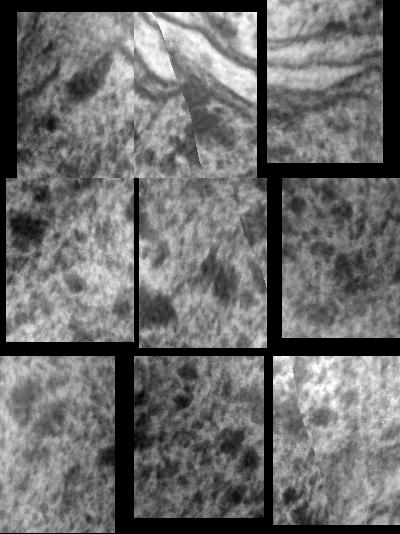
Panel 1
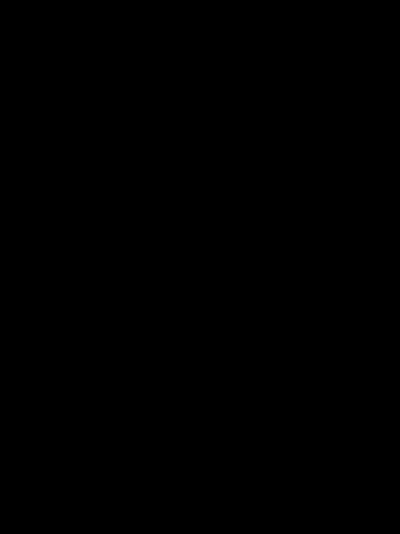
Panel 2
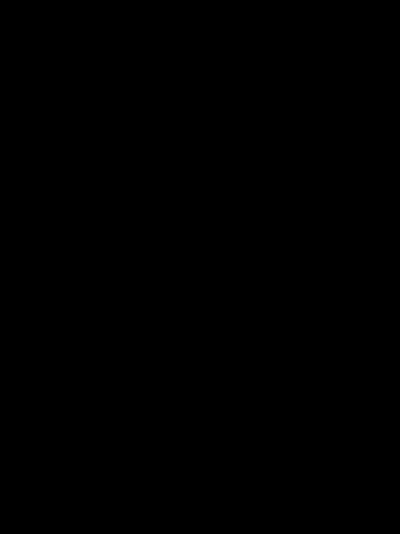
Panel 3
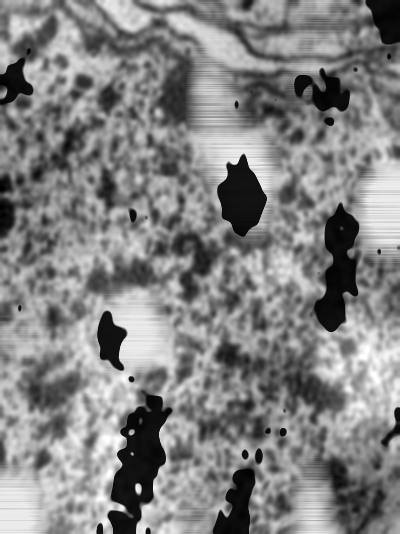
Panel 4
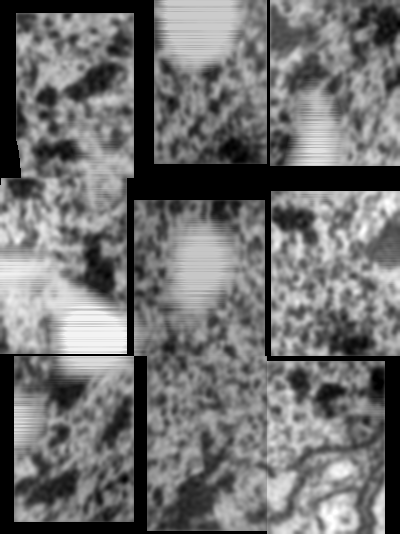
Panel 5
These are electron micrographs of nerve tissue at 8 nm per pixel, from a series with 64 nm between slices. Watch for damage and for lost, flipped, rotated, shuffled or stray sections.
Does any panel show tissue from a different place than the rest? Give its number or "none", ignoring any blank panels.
none

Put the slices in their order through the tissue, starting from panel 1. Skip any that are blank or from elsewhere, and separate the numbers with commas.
1, 4, 5

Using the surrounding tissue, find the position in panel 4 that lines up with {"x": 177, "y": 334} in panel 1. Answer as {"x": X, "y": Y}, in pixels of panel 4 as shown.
{"x": 159, "y": 294}

